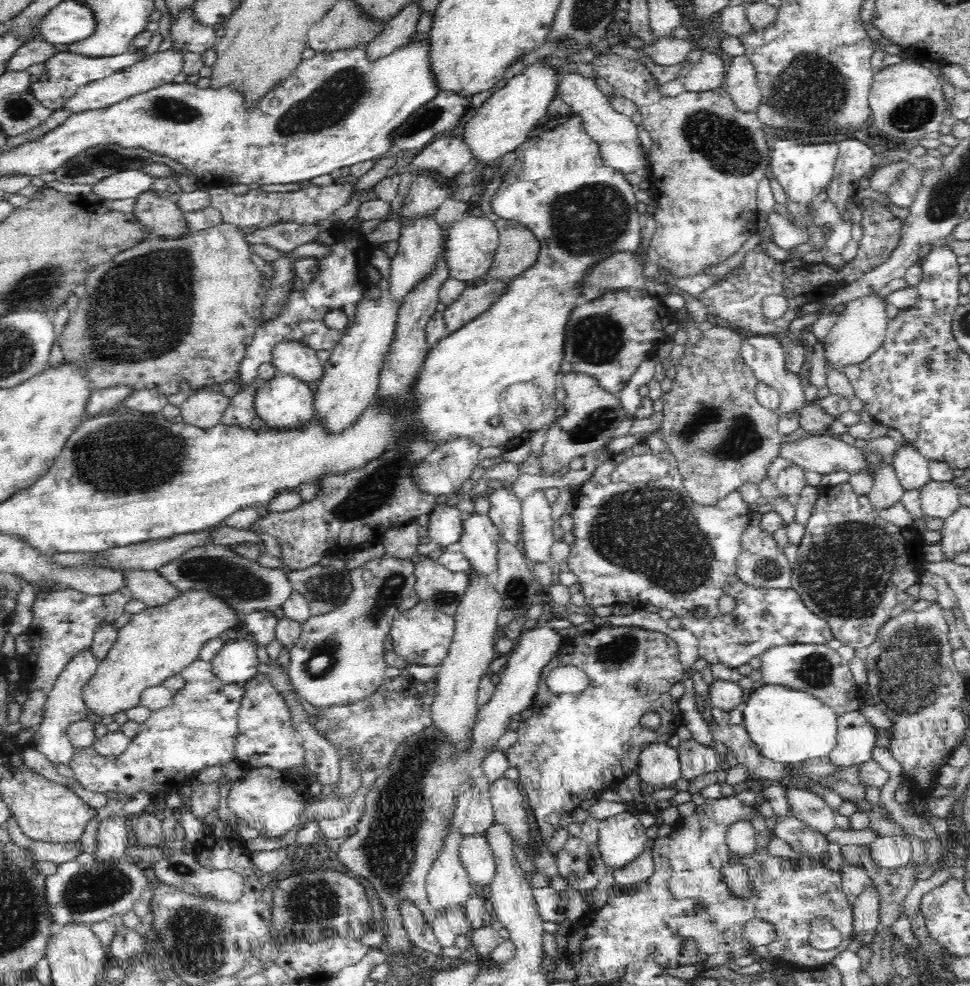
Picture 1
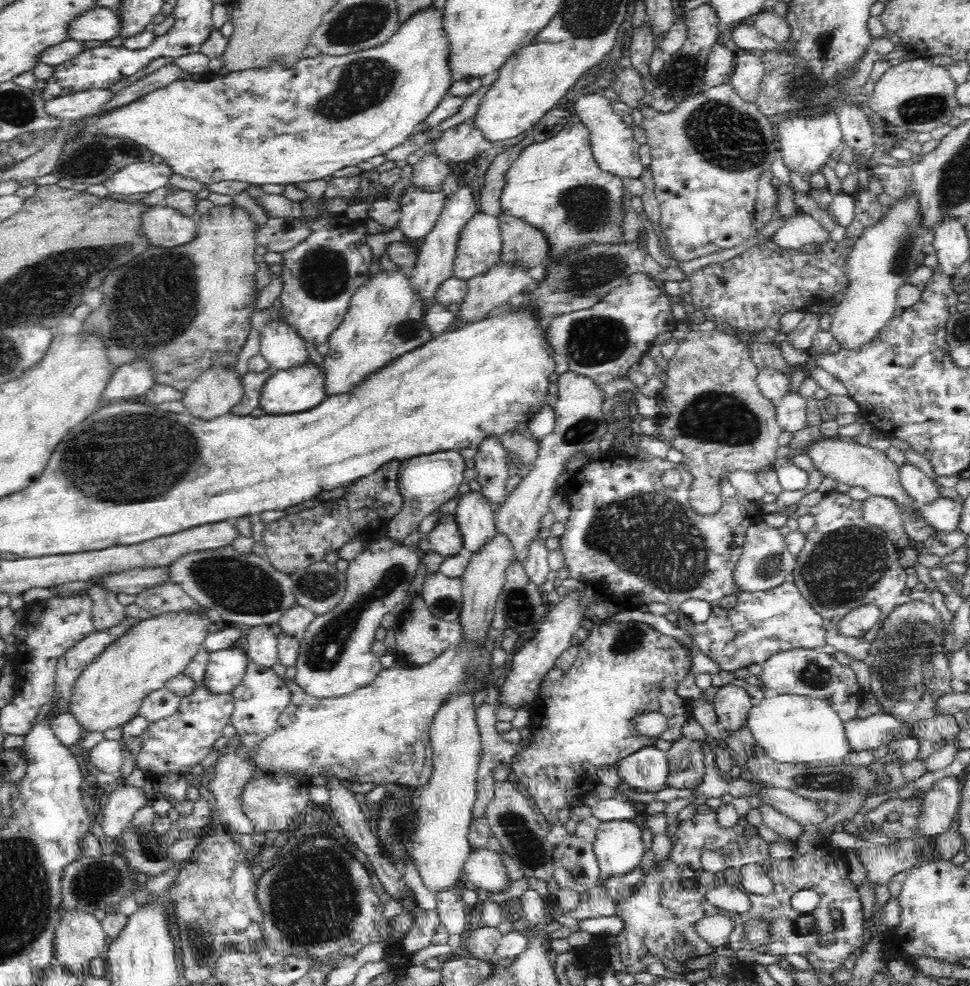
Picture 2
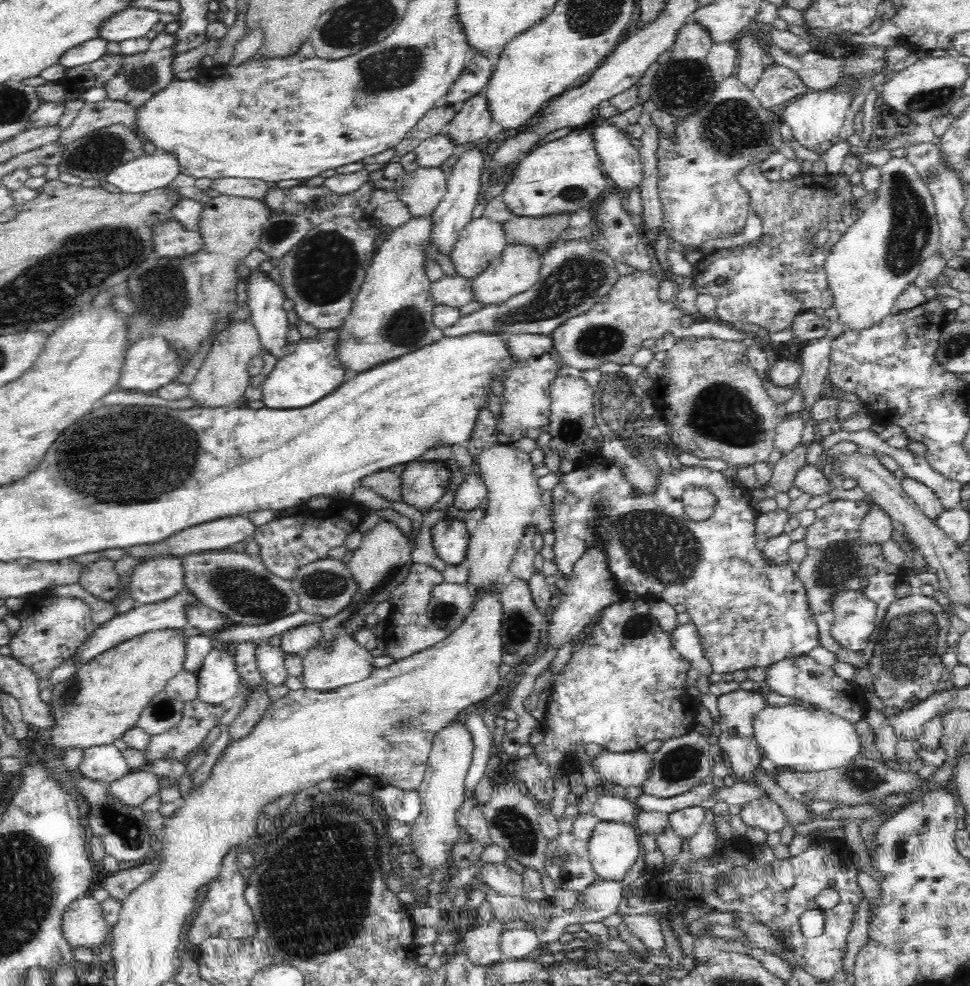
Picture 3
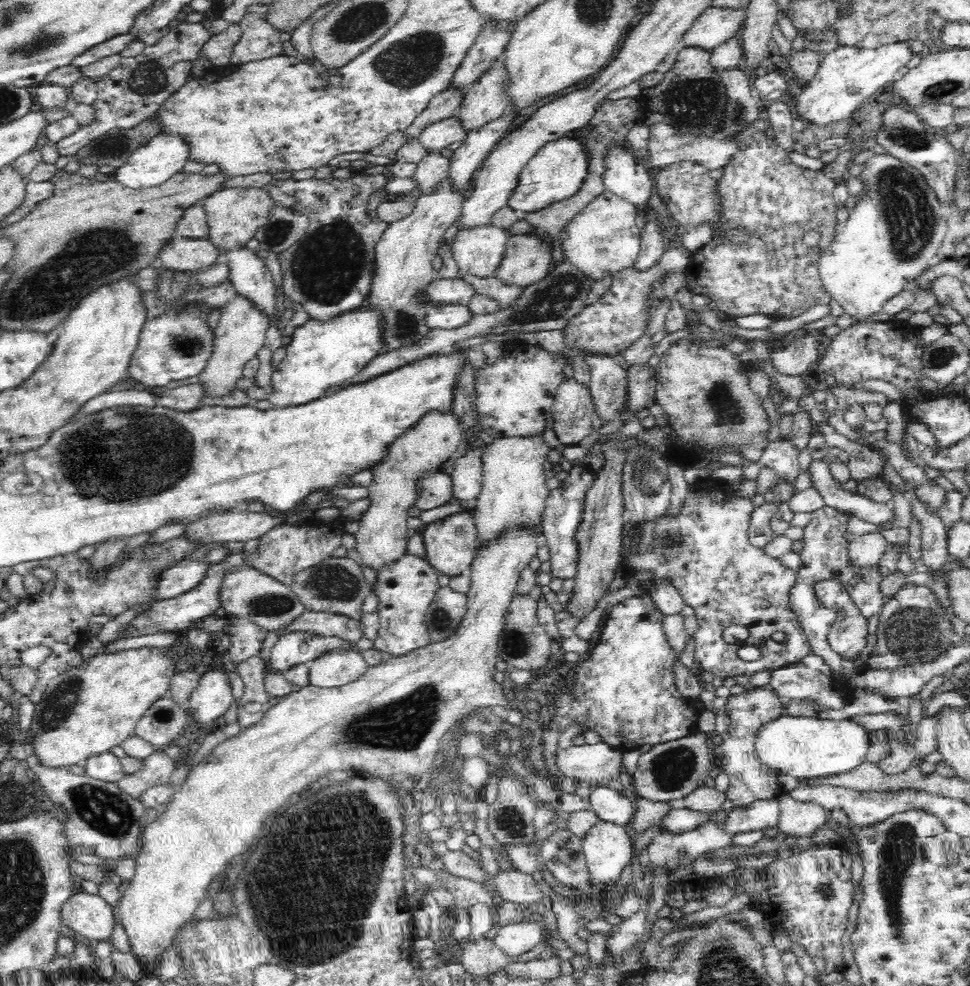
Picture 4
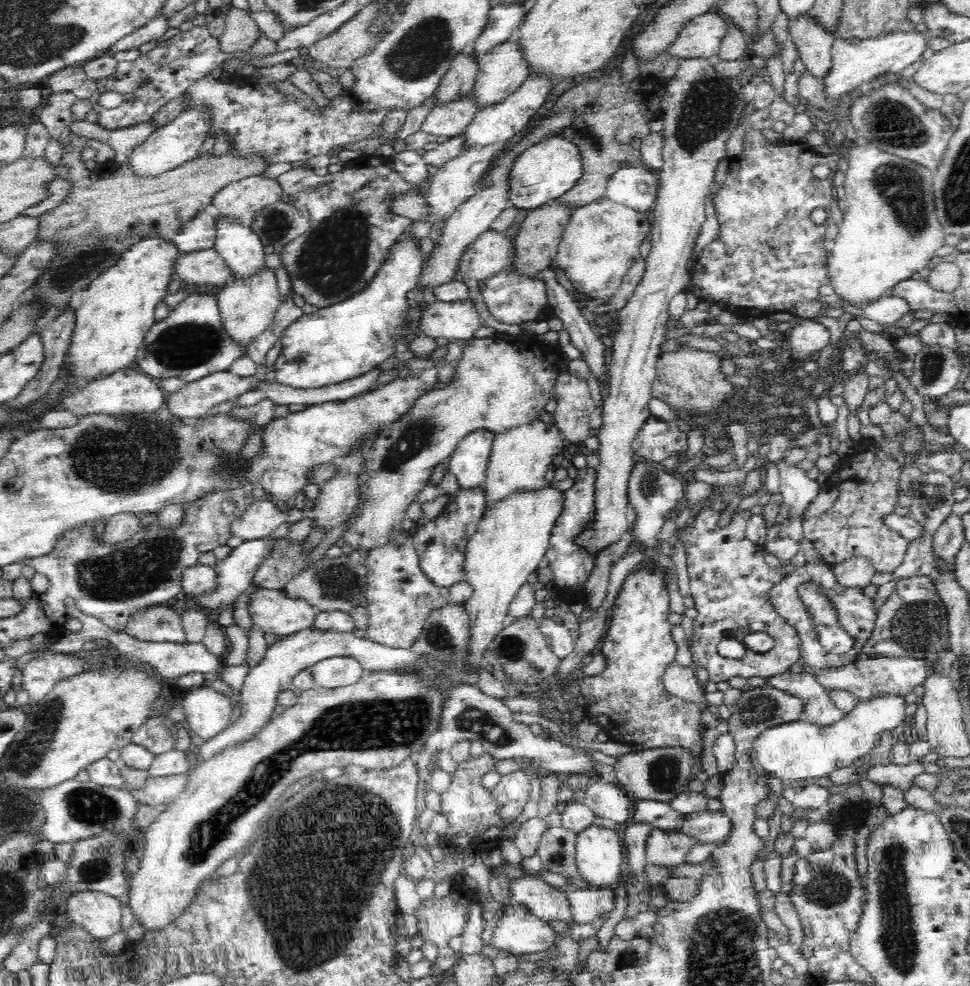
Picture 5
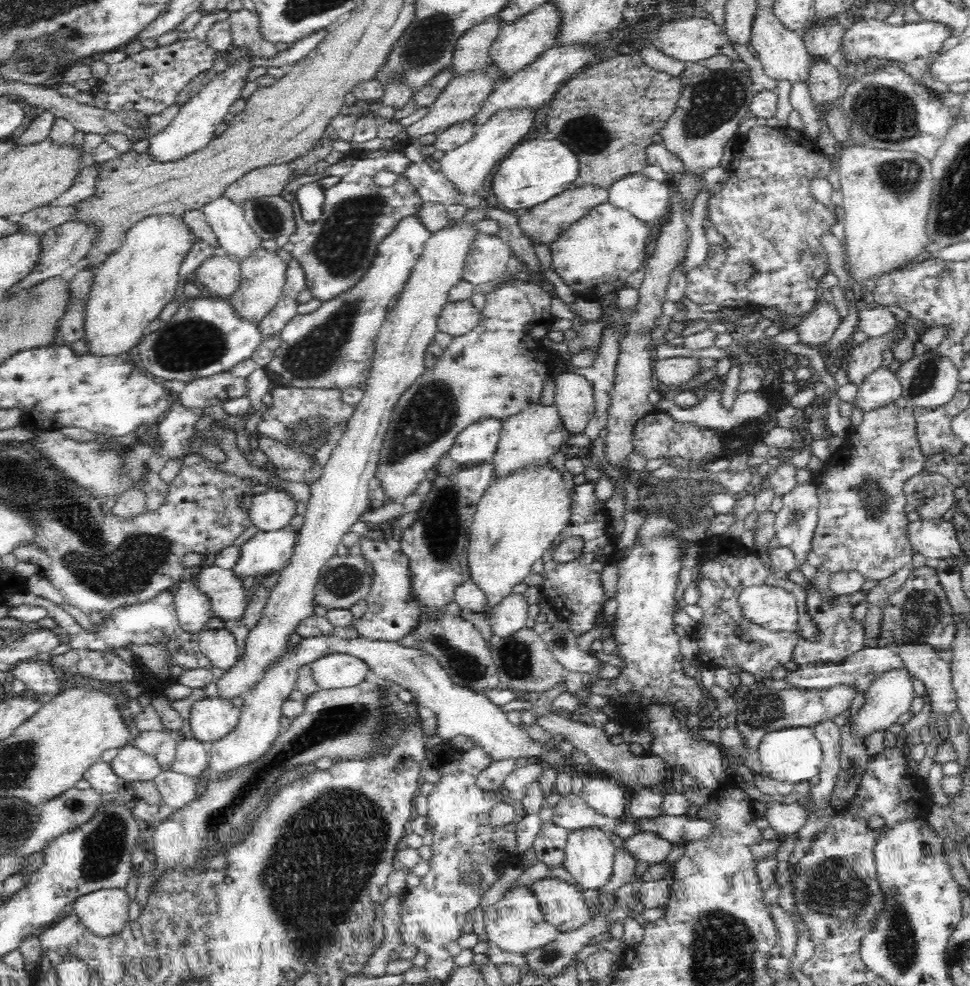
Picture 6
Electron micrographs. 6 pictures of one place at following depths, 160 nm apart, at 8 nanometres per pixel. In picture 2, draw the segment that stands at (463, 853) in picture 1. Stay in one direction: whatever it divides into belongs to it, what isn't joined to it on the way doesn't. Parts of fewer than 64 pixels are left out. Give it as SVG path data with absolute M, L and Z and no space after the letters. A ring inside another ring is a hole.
M485 848L470 851L461 872L462 881L475 890L502 893L511 882L500 855Z

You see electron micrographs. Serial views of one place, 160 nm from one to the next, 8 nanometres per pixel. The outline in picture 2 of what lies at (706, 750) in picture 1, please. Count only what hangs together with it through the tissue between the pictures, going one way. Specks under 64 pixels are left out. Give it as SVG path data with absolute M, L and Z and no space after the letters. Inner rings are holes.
M681 738L673 741L666 750L668 776L665 786L668 788L694 788L705 776L706 757L702 740L686 740Z

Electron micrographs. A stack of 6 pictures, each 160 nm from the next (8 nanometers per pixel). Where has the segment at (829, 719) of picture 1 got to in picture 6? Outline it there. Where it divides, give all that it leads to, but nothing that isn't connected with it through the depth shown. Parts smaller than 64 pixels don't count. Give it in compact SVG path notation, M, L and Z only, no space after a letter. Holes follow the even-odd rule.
M904 666L892 667L877 674L865 692L866 700L864 706L858 710L858 716L852 722L854 723L852 733L855 736L866 738L872 732L887 731L892 724L895 724L900 715L910 710L910 704L916 697L916 692L914 692L914 686L912 685L913 679L913 674ZM800 726L775 730L763 737L757 750L761 772L774 780L794 785L820 774L823 753L820 751L820 743L816 739L813 728Z

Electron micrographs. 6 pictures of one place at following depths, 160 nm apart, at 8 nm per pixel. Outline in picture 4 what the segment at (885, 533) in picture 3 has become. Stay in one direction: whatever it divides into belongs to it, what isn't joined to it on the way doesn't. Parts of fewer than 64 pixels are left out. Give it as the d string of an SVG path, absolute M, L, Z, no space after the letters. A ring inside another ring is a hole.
M880 533L854 538L848 546L848 564L852 568L877 568L887 552L888 543Z

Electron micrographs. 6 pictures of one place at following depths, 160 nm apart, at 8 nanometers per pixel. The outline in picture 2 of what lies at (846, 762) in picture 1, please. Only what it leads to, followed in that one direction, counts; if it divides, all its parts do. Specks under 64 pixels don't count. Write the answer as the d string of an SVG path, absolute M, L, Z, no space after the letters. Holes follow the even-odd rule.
M875 713L862 719L854 718L844 725L846 725L846 734L852 751L876 750L894 740L916 738L912 721L900 719L888 713Z

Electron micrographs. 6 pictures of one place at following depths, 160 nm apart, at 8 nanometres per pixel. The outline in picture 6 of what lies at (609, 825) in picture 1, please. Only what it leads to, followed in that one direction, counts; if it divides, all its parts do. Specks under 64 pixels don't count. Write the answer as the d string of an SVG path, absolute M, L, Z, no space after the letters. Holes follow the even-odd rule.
M588 828L569 831L563 867L581 889L598 890L612 874L616 851L604 830Z

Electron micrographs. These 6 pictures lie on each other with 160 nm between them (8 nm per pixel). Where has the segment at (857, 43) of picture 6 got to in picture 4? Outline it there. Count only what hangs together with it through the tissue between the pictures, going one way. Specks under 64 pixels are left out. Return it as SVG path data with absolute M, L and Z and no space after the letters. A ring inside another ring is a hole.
M906 42L889 43L876 50L833 45L824 53L818 72L808 86L798 89L795 98L795 108L800 119L820 127L848 118L863 100L867 100L888 82L894 82L894 78L899 77L898 68L907 66L915 56Z

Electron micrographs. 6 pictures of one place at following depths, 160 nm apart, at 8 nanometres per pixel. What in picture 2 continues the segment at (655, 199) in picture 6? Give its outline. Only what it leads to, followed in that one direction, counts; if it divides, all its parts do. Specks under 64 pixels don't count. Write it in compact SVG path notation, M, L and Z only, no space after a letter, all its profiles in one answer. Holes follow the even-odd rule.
M601 93L580 94L578 100L570 106L575 119L588 127L591 149L601 170L615 174L621 179L626 177L632 178L632 180L640 179L642 172L644 172L644 167L638 156L641 144L634 139L628 119L620 118L612 110L610 102L606 101Z

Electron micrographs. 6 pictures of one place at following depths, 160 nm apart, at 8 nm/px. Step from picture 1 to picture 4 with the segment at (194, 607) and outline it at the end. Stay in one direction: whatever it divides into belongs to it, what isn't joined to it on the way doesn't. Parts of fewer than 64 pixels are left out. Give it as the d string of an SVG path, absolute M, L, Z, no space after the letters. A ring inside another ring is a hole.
M140 647L112 653L103 651L86 659L78 668L70 668L49 680L40 702L35 704L35 713L30 734L34 740L26 740L27 753L36 754L40 766L45 769L70 769L70 766L85 767L88 758L110 752L135 736L136 724L145 712L160 698L167 696L170 678L175 671L175 662L165 648Z

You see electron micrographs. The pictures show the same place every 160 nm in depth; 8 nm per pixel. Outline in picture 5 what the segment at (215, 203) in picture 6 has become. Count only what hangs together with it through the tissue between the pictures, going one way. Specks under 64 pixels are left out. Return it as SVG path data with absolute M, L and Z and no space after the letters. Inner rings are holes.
M214 213L215 250L232 269L233 278L252 274L264 266L264 243L234 215Z

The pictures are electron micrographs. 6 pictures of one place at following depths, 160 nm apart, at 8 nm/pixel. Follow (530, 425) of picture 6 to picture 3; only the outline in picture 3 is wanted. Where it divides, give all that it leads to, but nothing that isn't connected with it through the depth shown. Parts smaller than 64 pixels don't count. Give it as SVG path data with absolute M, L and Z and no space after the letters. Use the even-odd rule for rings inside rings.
M513 442L494 443L476 455L476 464L488 494L485 495L487 508L478 513L478 526L469 538L467 549L466 563L470 571L467 584L473 591L505 583L509 578L509 564L527 531L534 527L536 534L544 535L552 526L545 494L538 486L538 476L532 474L536 467L528 452Z

